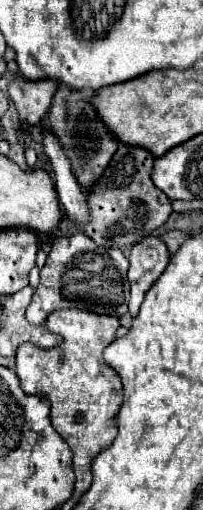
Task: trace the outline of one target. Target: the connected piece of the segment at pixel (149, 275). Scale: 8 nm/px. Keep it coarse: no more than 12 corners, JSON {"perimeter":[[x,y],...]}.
{"perimeter":[[145,237],[129,255],[129,313],[165,271],[169,251],[161,237]]}

